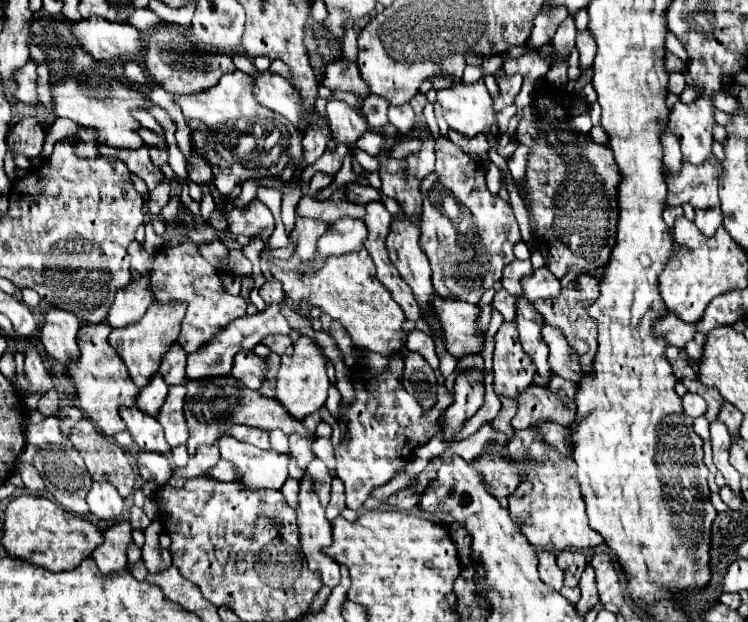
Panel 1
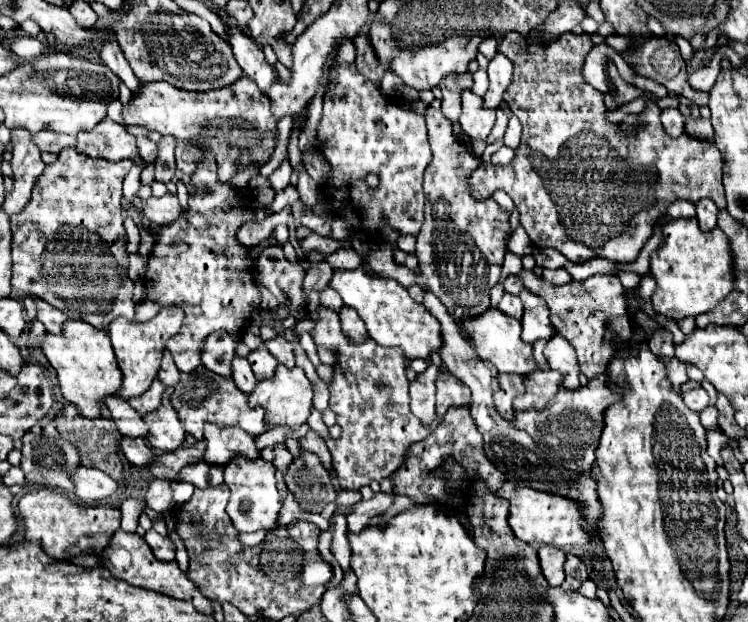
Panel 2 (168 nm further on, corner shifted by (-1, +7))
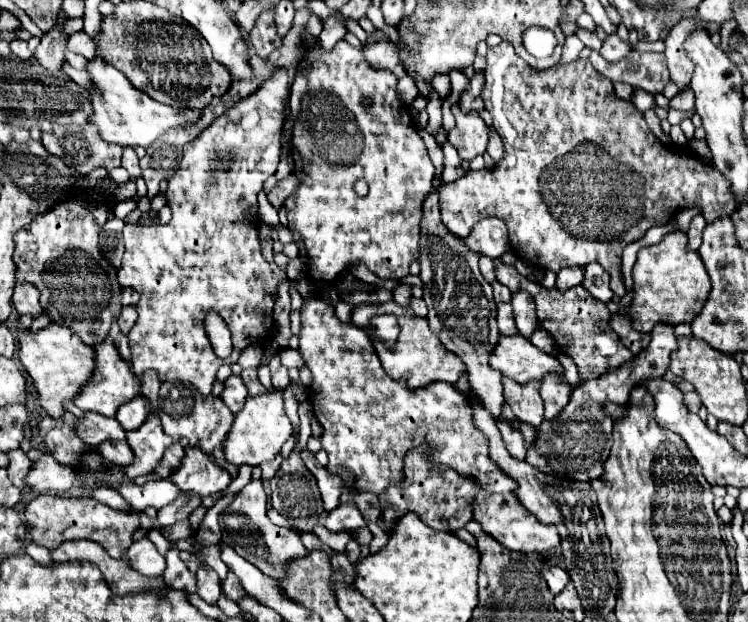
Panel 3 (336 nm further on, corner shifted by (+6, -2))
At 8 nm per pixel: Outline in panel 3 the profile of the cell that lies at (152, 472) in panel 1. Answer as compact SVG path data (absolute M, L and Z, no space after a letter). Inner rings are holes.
M105 441L97 445L97 451L105 461L115 463L119 467L125 467L133 461L133 451L127 445L127 441Z

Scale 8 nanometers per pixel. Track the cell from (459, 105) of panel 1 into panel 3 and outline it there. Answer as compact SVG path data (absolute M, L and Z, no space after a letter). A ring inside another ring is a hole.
M455 103L451 111L455 115L455 129L447 133L447 141L457 149L463 161L471 161L477 155L483 155L489 131L485 121L479 117L479 113L463 113L459 103Z

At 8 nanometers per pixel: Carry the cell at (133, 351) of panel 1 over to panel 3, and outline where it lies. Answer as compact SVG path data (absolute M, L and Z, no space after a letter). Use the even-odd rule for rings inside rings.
M105 339L103 343L95 345L95 369L93 369L93 375L89 377L89 381L81 387L79 395L73 399L73 403L83 409L83 411L93 411L93 413L99 413L99 415L105 415L105 417L115 417L117 413L117 407L129 399L133 399L139 391L139 377L133 375L131 371L131 365L125 363L119 355L117 355L117 349L113 345L111 339Z

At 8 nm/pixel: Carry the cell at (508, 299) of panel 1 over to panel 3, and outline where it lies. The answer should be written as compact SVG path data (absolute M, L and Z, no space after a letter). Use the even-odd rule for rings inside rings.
M501 303L497 305L497 325L501 335L517 335L517 327L515 327L515 319L513 319L513 309L509 303Z

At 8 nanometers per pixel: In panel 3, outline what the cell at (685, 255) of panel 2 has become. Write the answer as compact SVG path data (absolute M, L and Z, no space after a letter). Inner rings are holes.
M673 231L665 235L657 245L643 247L637 253L637 263L633 265L633 301L627 311L633 329L641 333L651 333L657 323L691 323L695 315L703 309L711 291L711 281L705 265L695 251L687 251L687 235L683 231Z

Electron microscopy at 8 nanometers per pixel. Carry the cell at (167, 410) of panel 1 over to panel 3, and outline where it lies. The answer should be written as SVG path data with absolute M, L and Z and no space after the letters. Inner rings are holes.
M149 415L149 419L137 429L137 431L129 431L127 433L127 443L129 447L133 447L133 463L129 467L125 467L125 475L129 479L135 479L139 475L147 475L151 473L157 463L161 461L165 449L175 441L175 437L169 437L157 415Z

